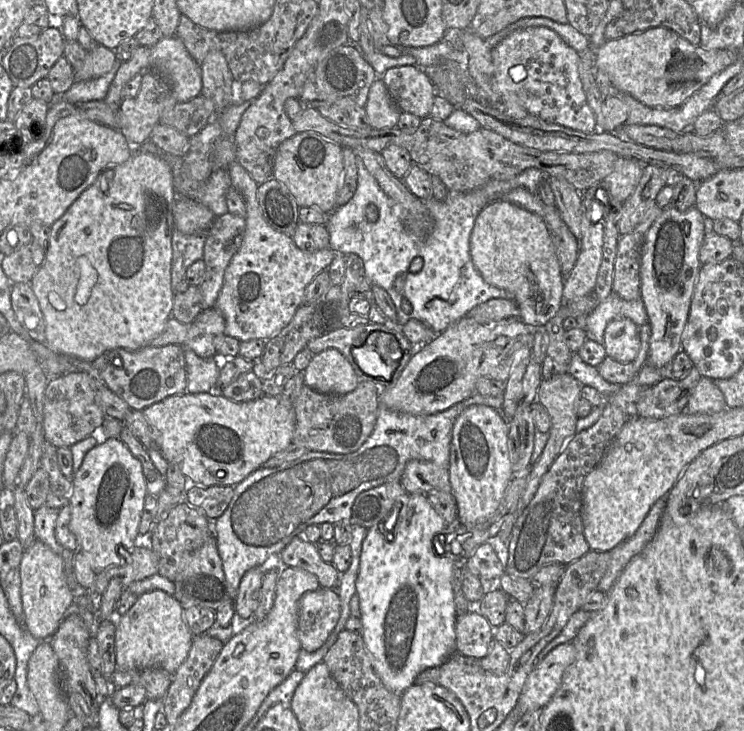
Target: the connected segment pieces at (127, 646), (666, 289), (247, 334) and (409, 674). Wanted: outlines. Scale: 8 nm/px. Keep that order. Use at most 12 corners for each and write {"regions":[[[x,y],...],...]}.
{"regions":[[[141,594],[115,621],[116,670],[174,674],[194,636],[180,602]],[[673,206],[647,231],[641,299],[646,364],[682,350],[704,216]],[[227,171],[245,235],[215,307],[225,334],[268,340],[338,255],[271,227],[258,184]],[[410,494],[367,530],[355,586],[374,671],[402,694],[457,653],[450,532]]]}

